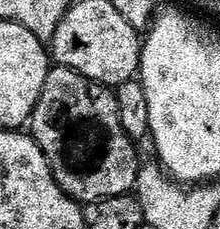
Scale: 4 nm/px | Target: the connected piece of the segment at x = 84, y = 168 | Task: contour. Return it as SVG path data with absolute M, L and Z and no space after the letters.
M54 65L50 69L47 76L47 84L43 84L43 92L39 96L39 104L33 109L31 119L31 137L34 142L39 144L39 148L43 152L43 156L47 156L51 172L55 176L57 186L63 188L63 192L67 197L73 199L78 204L88 204L91 202L102 202L108 198L124 198L132 195L137 189L137 175L143 169L143 162L137 159L138 143L133 142L127 132L123 132L123 120L119 120L119 104L117 103L117 95L108 86L100 86L97 82L92 82L91 79L85 78L79 72L69 69L68 66Z

